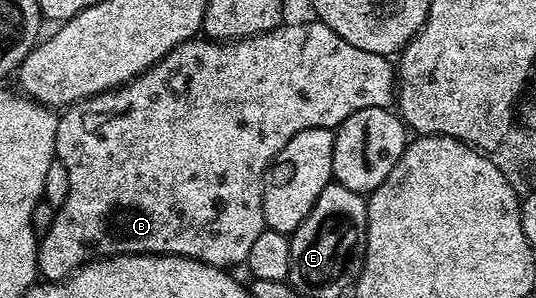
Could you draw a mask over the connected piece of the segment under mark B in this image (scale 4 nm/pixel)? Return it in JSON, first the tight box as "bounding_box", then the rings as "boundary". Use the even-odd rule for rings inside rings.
{"bounding_box":[36,21,396,282],"boundary":[[[311,21],[296,22],[293,26],[281,24],[270,32],[237,42],[214,42],[203,36],[190,38],[187,42],[178,44],[178,48],[158,60],[158,64],[154,64],[125,86],[95,94],[92,98],[84,98],[67,107],[58,117],[56,157],[66,168],[66,176],[70,176],[70,192],[58,207],[54,224],[50,224],[50,232],[39,239],[36,248],[39,277],[45,282],[63,282],[87,262],[94,262],[98,258],[112,258],[116,254],[177,254],[221,268],[236,268],[232,266],[239,262],[240,265],[247,263],[254,240],[258,240],[258,236],[266,228],[262,212],[264,179],[279,150],[298,132],[310,128],[332,130],[342,125],[346,116],[362,112],[362,108],[391,107],[394,102],[396,70],[393,63],[392,66],[388,63],[391,61],[385,55],[362,52],[362,48],[346,44],[346,40],[342,40],[342,36],[338,36],[338,32],[334,32],[326,23]]]}

